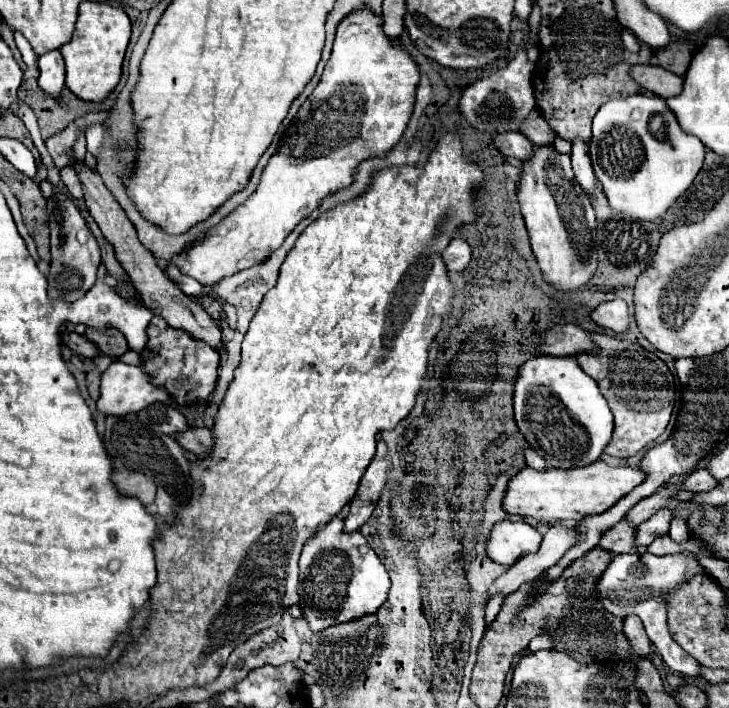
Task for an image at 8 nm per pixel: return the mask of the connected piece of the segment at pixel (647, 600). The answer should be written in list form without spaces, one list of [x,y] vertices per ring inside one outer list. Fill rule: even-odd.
[[[634,552],[634,554],[614,556],[608,568],[604,570],[604,574],[600,576],[600,580],[596,582],[596,594],[598,594],[598,600],[604,604],[604,608],[618,618],[626,618],[626,614],[636,614],[642,620],[648,638],[658,648],[660,656],[664,658],[666,666],[670,670],[682,672],[684,676],[698,676],[700,666],[668,634],[666,594],[698,572],[704,572],[704,568],[700,566],[698,556],[690,552],[680,552],[674,556],[654,556],[650,552],[644,552],[644,554]]]

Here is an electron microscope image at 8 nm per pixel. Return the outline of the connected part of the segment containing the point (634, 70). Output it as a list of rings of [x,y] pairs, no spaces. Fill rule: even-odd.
[[[644,64],[644,66],[632,66],[630,68],[630,78],[638,82],[640,88],[660,96],[660,98],[672,98],[682,92],[682,78],[664,70],[662,66],[654,64]]]

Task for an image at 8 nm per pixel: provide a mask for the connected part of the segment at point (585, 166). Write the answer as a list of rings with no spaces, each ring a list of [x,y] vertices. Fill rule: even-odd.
[[[576,138],[574,144],[572,144],[570,156],[572,156],[572,168],[574,168],[574,174],[576,174],[576,180],[586,190],[586,194],[590,196],[596,188],[596,176],[594,176],[590,156],[588,156],[588,144],[582,142],[580,138]]]

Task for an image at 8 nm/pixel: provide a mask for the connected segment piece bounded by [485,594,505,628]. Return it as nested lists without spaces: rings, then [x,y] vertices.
[[[501,594],[494,595],[488,602],[485,610],[485,623],[486,628],[490,626],[490,624],[495,620],[497,614],[501,609],[501,605],[504,601],[504,596]]]

